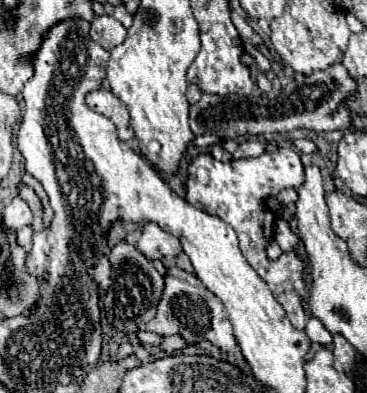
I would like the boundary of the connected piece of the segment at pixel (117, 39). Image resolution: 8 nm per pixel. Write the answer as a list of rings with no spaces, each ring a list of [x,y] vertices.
[[[99,15],[91,23],[91,39],[99,43],[105,51],[121,45],[125,41],[127,29],[111,15]]]

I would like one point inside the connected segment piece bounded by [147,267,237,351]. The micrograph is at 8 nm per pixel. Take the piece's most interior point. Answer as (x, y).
(188, 308)

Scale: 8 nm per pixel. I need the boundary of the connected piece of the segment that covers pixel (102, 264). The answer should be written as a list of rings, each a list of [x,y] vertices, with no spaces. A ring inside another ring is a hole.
[[[99,255],[99,265],[95,269],[91,269],[91,275],[95,277],[95,281],[99,281],[99,293],[103,295],[107,291],[107,287],[111,285],[111,263],[109,263],[107,255]]]

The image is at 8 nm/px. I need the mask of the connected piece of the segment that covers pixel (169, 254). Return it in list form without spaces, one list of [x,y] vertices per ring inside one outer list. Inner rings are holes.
[[[147,223],[145,227],[143,227],[143,235],[141,235],[141,239],[139,239],[139,245],[137,245],[137,249],[149,259],[149,261],[153,261],[153,259],[173,259],[173,257],[177,257],[183,249],[181,249],[181,243],[179,243],[179,239],[175,237],[175,235],[171,235],[171,233],[167,233],[167,231],[163,231],[159,225],[155,225],[155,223]]]

